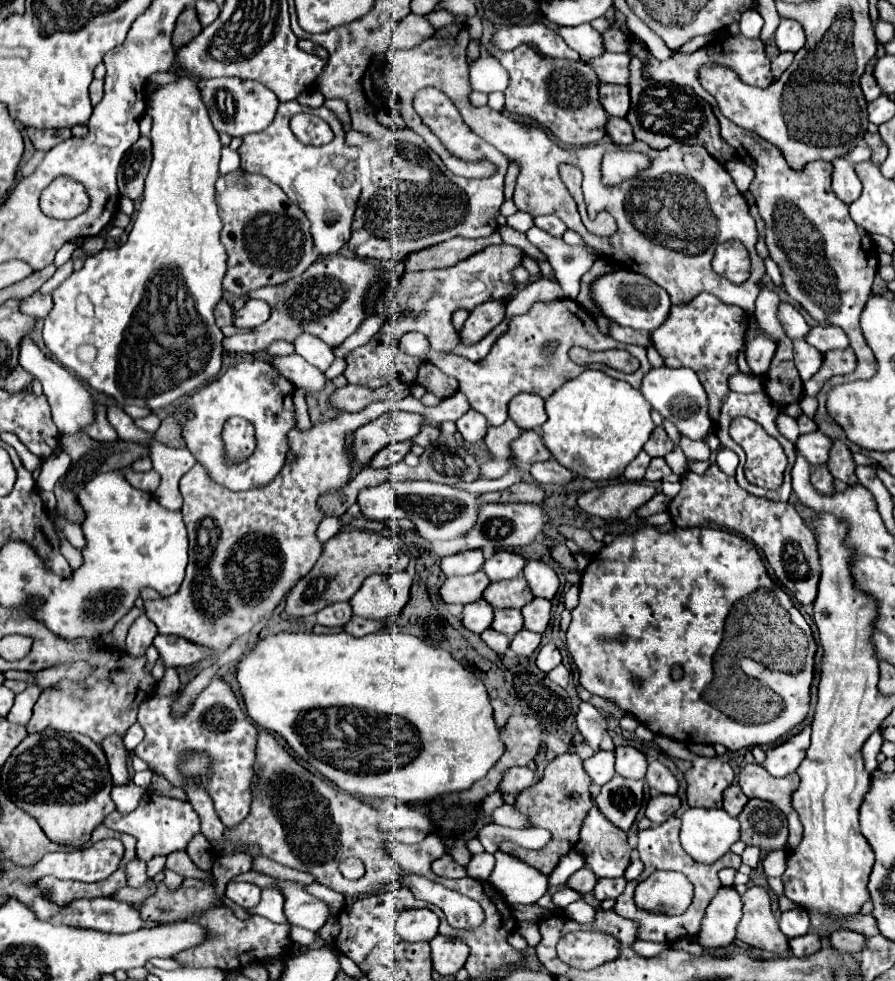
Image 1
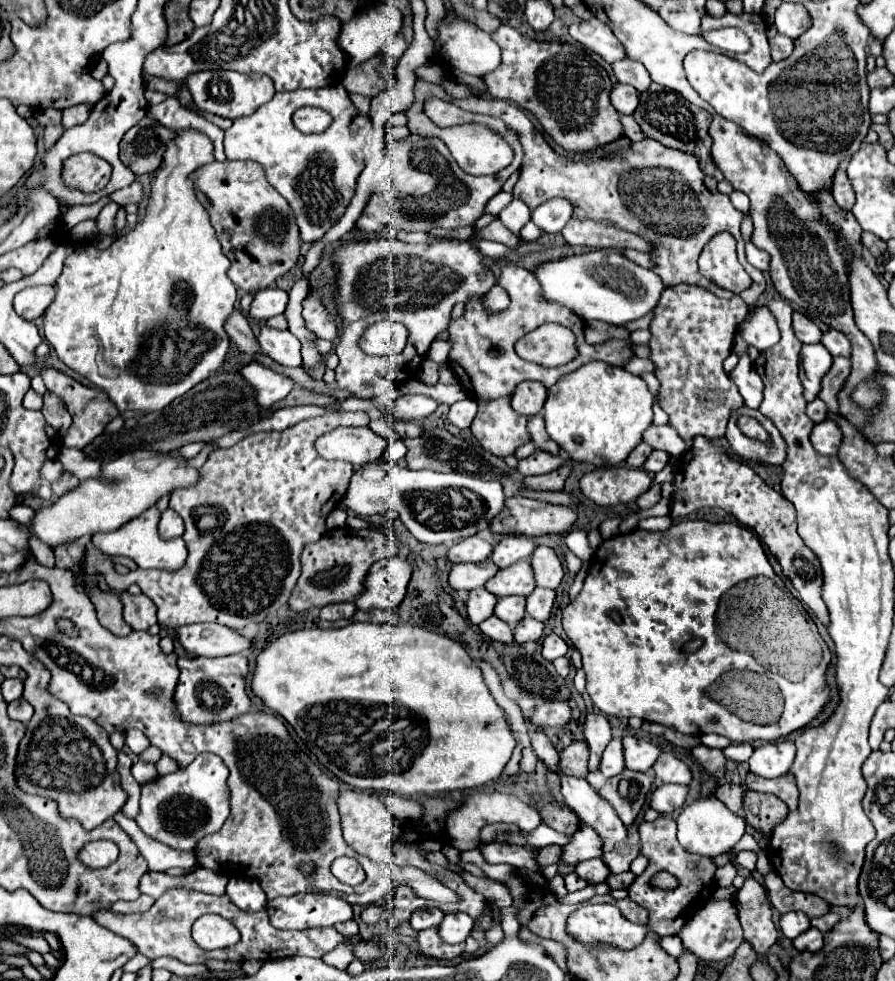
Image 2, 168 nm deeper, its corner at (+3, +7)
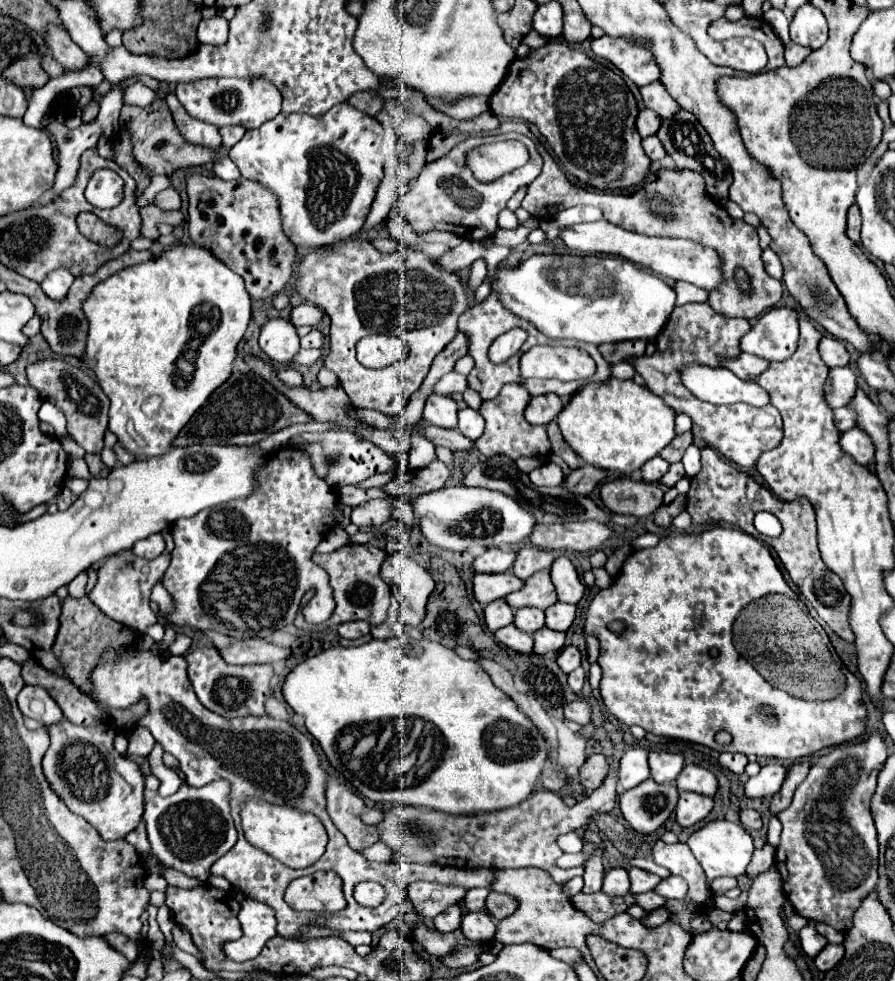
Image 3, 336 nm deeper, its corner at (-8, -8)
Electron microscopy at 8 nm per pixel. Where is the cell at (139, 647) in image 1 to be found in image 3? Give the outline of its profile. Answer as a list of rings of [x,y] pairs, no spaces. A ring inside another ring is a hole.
[[[130,550],[118,552],[116,556],[106,558],[102,568],[98,570],[98,584],[90,592],[90,598],[112,620],[122,622],[124,626],[136,632],[146,632],[146,628],[158,624],[158,616],[150,608],[150,588],[156,580],[164,576],[168,566],[170,566],[170,554],[160,554],[156,560],[140,560],[132,556]]]

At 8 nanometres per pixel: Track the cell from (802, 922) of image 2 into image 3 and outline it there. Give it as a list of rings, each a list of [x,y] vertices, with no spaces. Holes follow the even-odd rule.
[[[804,926],[804,928],[798,932],[798,938],[800,938],[802,952],[804,952],[806,956],[810,956],[810,958],[814,958],[814,956],[828,944],[828,940],[824,940],[824,936],[820,936],[814,926]]]

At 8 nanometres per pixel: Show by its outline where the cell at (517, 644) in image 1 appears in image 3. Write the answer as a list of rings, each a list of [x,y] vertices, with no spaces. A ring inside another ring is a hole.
[[[540,628],[534,634],[534,652],[536,654],[548,654],[548,652],[558,652],[564,646],[564,632],[554,632],[550,628]]]

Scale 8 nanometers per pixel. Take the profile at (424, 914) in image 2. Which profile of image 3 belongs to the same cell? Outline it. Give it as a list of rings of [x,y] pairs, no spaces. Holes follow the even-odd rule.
[[[454,904],[454,906],[450,906],[448,910],[444,910],[442,914],[438,914],[438,916],[434,918],[434,928],[436,928],[440,934],[454,932],[454,930],[460,928],[460,920],[462,920],[460,910],[458,910],[456,904]]]

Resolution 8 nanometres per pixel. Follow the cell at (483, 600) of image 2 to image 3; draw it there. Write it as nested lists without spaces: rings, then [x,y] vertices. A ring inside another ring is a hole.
[[[502,598],[484,606],[484,620],[490,632],[496,632],[498,628],[512,624],[512,618],[514,618],[514,610]]]

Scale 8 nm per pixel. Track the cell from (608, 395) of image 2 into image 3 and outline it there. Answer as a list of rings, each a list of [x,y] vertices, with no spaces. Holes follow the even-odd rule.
[[[608,378],[606,382],[590,382],[562,410],[562,400],[556,394],[544,394],[532,398],[526,408],[526,420],[534,426],[546,426],[556,416],[560,432],[568,446],[586,462],[606,472],[616,472],[620,476],[632,476],[650,458],[672,442],[674,432],[674,412],[646,386],[634,380]]]

